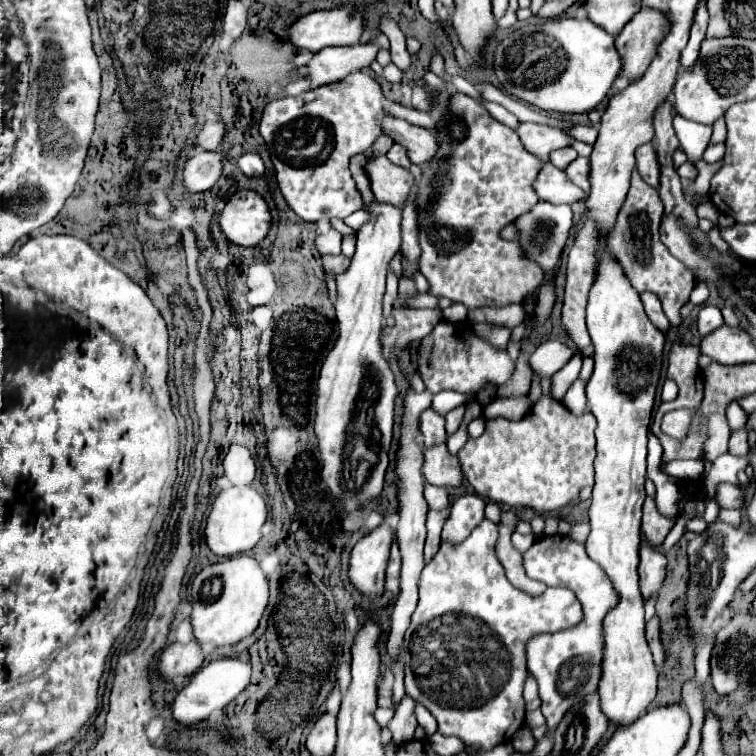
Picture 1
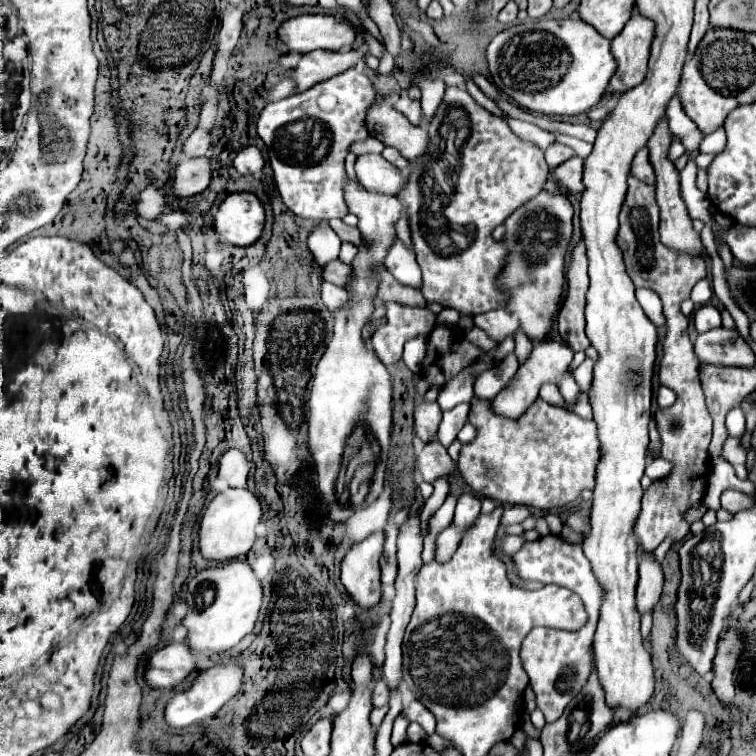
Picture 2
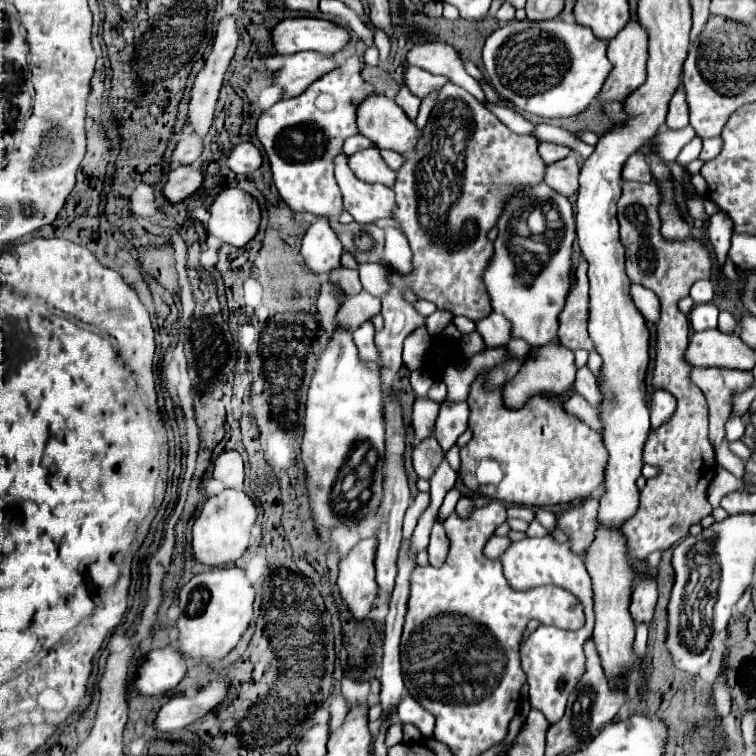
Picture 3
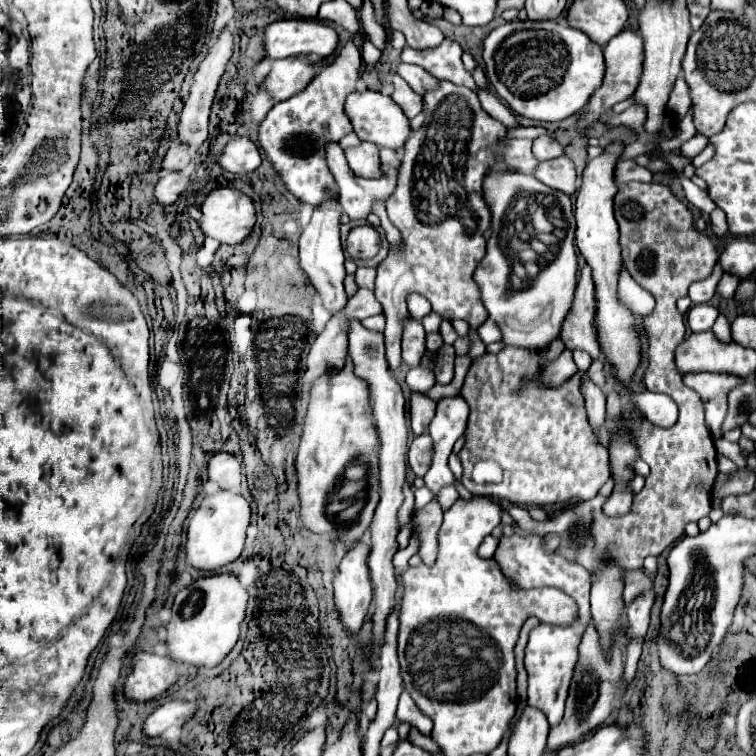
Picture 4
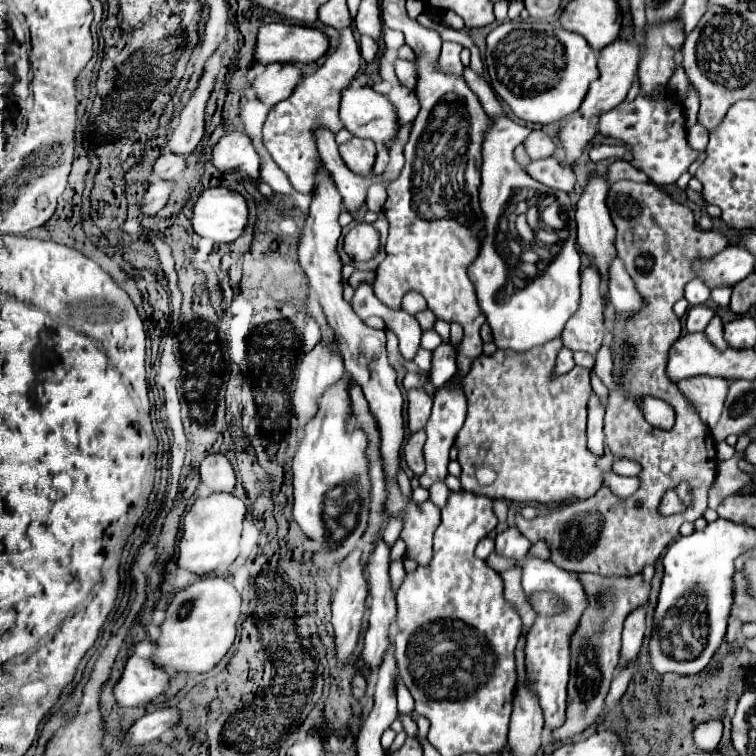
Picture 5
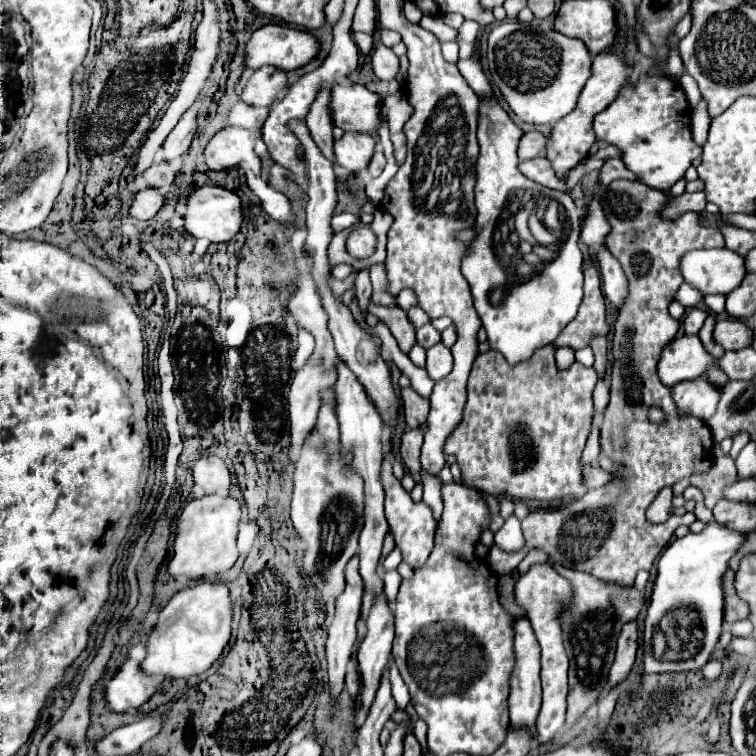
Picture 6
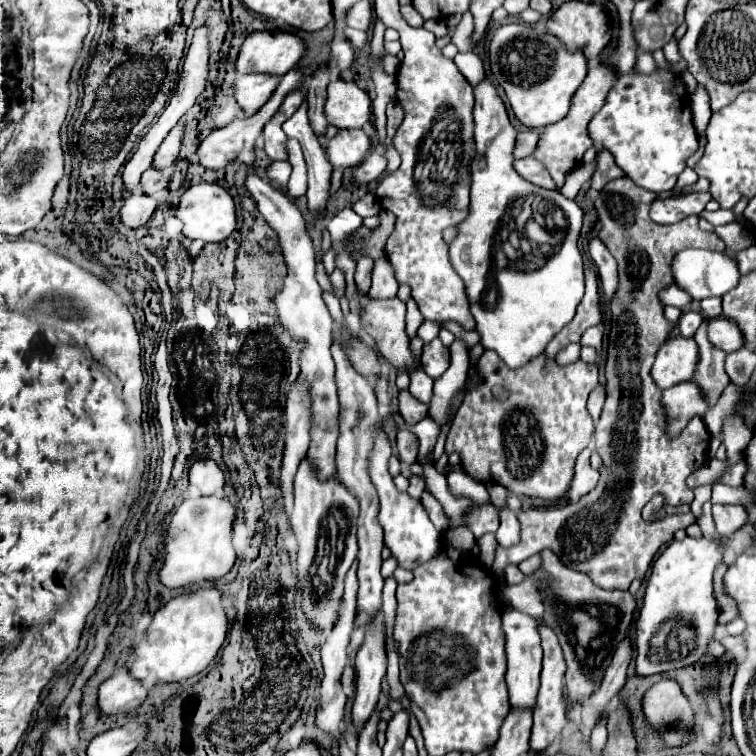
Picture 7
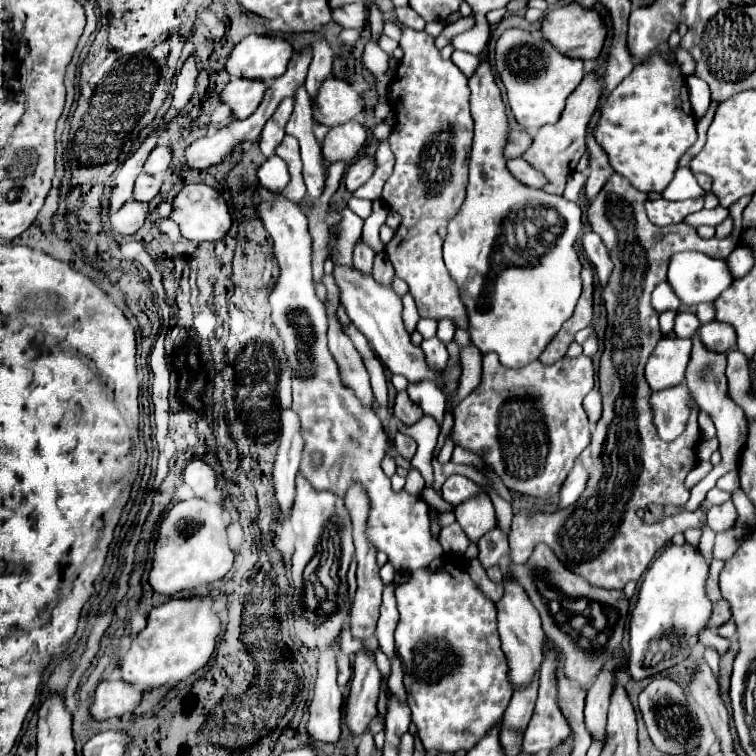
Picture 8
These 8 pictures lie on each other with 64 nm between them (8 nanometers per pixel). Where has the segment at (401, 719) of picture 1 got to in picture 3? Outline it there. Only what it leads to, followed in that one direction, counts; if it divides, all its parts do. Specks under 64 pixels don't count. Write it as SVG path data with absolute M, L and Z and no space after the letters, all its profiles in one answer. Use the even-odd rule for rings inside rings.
M396 722L396 724L390 726L388 738L386 738L386 746L392 748L392 746L398 744L398 742L402 742L402 724L400 724L400 722Z

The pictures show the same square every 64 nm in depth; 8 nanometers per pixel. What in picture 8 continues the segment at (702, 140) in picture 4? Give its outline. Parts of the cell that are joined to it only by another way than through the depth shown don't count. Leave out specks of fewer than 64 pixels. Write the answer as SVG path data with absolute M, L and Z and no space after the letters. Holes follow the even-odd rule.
M688 76L688 90L690 90L690 102L692 102L692 110L696 120L700 120L710 106L710 88L708 84L704 84L704 80L698 80L696 76Z

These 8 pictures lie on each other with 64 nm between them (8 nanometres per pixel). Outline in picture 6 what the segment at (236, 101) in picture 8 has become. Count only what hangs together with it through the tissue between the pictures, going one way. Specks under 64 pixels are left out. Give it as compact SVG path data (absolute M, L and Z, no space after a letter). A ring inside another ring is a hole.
M260 68L254 72L254 76L248 80L246 88L242 90L242 100L252 106L270 106L278 100L280 94L284 94L288 88L288 72L280 72L278 68Z

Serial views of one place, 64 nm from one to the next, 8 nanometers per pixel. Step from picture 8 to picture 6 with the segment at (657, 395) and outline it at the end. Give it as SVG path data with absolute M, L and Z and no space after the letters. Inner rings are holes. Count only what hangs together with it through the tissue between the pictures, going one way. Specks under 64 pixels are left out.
M704 378L680 382L674 386L672 392L674 392L674 402L682 414L688 412L704 422L708 422L716 414L722 396L722 388Z

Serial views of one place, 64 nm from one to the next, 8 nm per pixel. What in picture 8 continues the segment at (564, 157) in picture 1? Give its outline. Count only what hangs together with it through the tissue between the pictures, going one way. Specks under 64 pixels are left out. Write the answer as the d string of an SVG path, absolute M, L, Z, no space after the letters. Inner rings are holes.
M512 130L504 154L508 158L518 158L518 156L522 156L530 148L530 144L532 144L532 136L528 132L524 132L524 130Z

